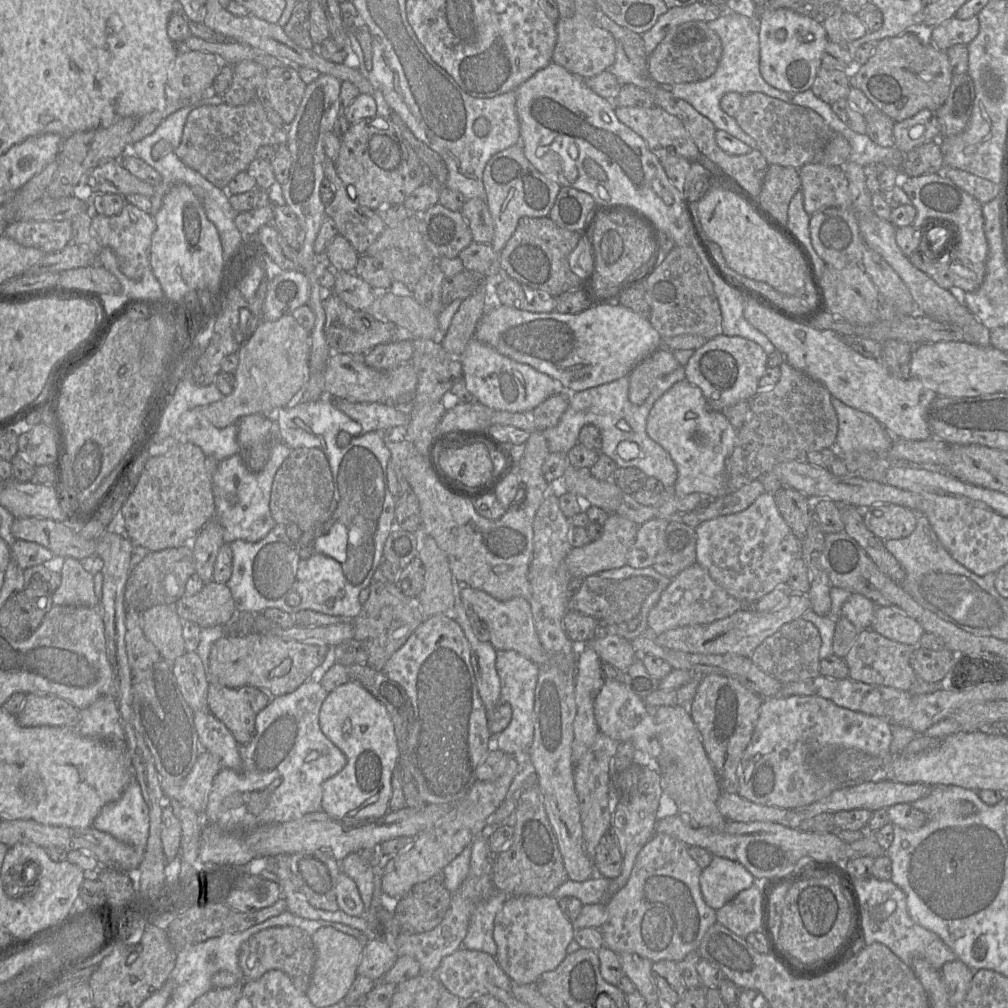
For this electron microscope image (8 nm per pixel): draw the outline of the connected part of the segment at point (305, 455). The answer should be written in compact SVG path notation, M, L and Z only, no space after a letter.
M297 448L291 451L276 472L271 491L270 511L277 524L295 523L303 532L306 532L311 529L322 528L331 519L335 511L332 505L333 498L333 476L325 453L318 448Z

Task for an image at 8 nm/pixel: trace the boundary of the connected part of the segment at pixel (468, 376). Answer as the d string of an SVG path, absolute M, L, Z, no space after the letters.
M473 337L460 356L463 378L468 391L475 399L496 411L532 411L553 394L565 392L561 382L539 372L528 364L517 362L500 354L491 346Z

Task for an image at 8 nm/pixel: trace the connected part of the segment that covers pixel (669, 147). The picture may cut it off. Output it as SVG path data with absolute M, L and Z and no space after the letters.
M615 107L619 121L634 130L646 142L648 148L658 157L661 164L667 156L681 156L690 162L695 162L701 155L696 144L690 137L683 123L661 107Z

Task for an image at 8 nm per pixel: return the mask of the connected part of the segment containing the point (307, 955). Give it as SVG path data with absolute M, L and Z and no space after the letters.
M271 927L245 941L238 958L244 981L256 980L269 970L281 970L290 977L297 990L306 994L316 961L316 949L312 937L298 927Z

